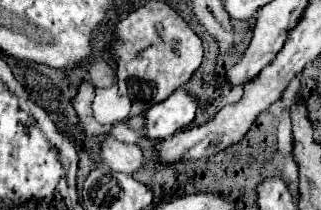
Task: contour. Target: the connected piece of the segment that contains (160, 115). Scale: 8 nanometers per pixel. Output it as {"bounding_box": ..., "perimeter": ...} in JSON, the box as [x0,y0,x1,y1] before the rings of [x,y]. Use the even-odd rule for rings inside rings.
{"bounding_box":[144,89,196,139],"perimeter":[[[184,89],[174,91],[168,99],[156,103],[146,111],[144,129],[148,139],[166,139],[192,123],[196,115],[196,101]]]}

